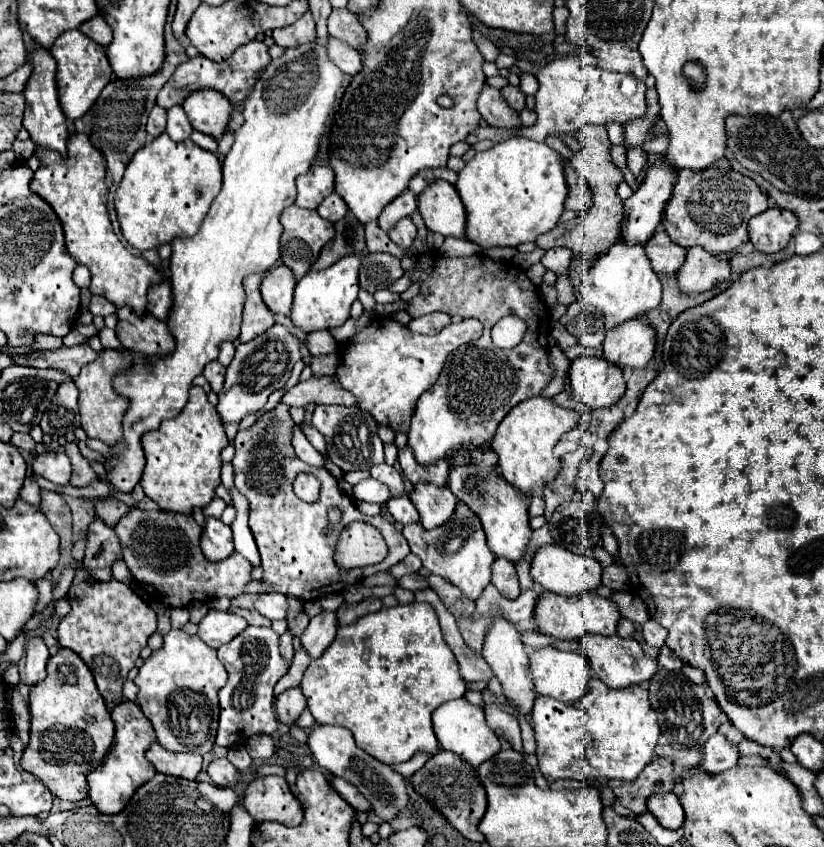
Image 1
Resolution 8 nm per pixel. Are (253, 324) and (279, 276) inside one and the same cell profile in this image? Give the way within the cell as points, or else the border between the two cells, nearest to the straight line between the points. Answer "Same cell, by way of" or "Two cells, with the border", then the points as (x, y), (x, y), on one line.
Two cells, with the border (267, 272), (260, 291), (266, 307), (275, 316)

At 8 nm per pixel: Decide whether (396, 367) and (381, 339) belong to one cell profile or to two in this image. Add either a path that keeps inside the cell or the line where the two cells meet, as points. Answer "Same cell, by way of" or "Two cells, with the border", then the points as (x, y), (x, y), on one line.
Same cell, by way of (385, 354)

